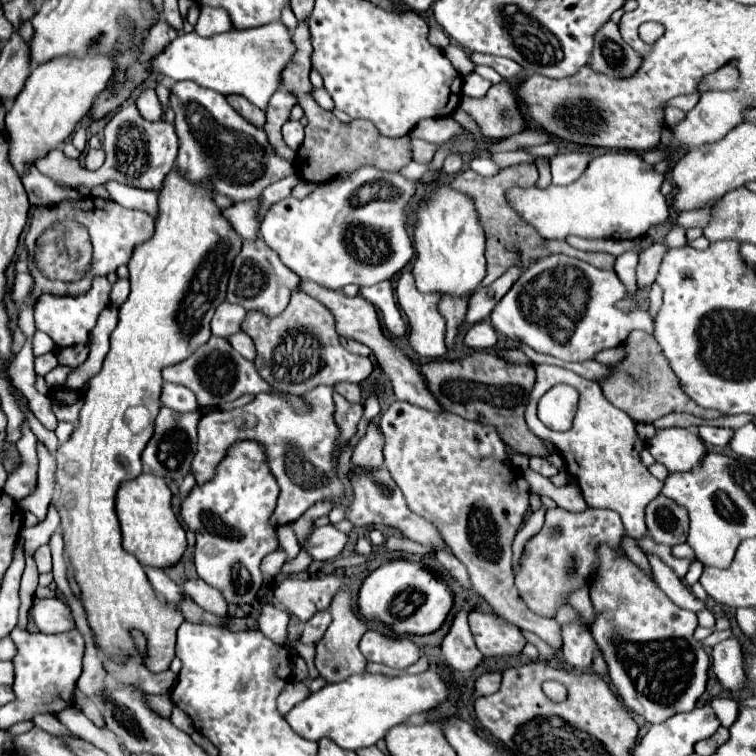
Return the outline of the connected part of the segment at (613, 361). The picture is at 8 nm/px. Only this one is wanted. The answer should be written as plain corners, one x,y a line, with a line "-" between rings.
616,346
616,348
610,348
610,350
604,350
596,356
598,362
606,364
606,366
616,366
618,362
622,362
622,358
626,358
626,352
622,346

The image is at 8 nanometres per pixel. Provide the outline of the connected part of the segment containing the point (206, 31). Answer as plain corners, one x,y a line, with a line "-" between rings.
204,6
196,24
196,32
200,36
214,36
220,32
228,32
232,30
232,22
230,16
226,14
226,10
222,8
208,8

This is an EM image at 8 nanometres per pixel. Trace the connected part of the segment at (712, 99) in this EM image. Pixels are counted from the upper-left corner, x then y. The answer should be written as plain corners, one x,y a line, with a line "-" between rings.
728,90
728,92
704,92
700,96
700,102
696,104
694,110
690,110
686,114
686,120
680,122
674,130
674,138
680,146
690,146
690,148
698,148
706,142
716,142
722,136
726,136
734,126
738,126
744,120
746,110
750,108
750,96
744,94
742,90

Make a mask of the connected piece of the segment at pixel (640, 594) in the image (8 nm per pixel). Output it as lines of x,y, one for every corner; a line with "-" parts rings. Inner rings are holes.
608,546
598,548
600,568
594,576
590,598
596,608
596,622
590,626
596,644
602,650
602,656
608,664
608,674
612,684
616,686
624,706
646,718
650,724
666,722
666,718
694,710
696,700
702,696
708,680
710,658
694,638
694,630
698,626
698,618
694,612
678,608
638,566
634,566
628,558
620,558

